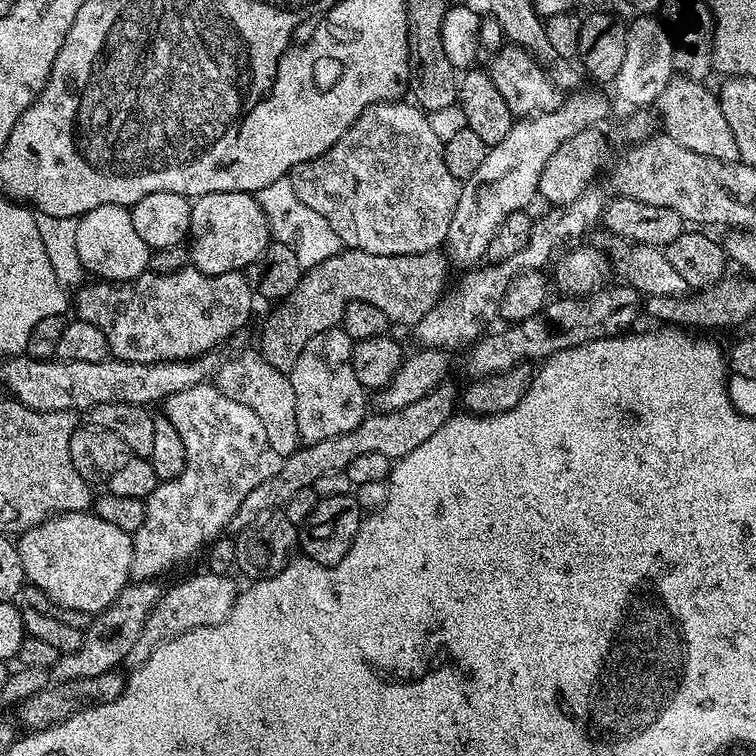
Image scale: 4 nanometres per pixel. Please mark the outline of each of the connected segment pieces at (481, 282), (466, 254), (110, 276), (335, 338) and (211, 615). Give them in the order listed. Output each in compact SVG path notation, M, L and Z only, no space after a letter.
M596 186L589 187L588 191L583 192L577 200L569 200L563 206L553 207L541 220L537 219L530 230L530 238L526 246L522 246L522 250L518 250L514 258L506 258L497 264L489 263L488 268L476 266L467 271L470 273L457 286L456 293L452 297L449 295L447 299L442 298L421 320L415 321L416 340L420 343L417 345L424 348L452 350L455 344L468 346L479 340L495 325L492 323L497 323L502 298L506 298L506 290L509 289L510 282L514 282L514 278L523 272L547 269L548 259L550 264L553 257L557 255L556 247L559 244L582 235L586 228L592 227L595 222L597 224L604 215L605 203L606 196L603 196Z
M573 91L569 95L572 97L569 100L567 97L558 110L517 119L510 134L506 134L502 142L489 147L477 172L463 181L446 241L446 252L453 265L479 265L487 257L488 243L490 238L494 238L498 226L502 226L502 218L506 218L506 214L525 211L529 207L527 204L537 199L542 170L546 170L550 154L554 154L562 142L574 138L574 134L591 129L599 120L607 118L607 98L584 91Z
M123 204L98 206L76 220L75 245L85 273L102 280L133 280L149 271L150 250L134 230L134 218Z
M337 326L310 338L306 342L306 350L302 350L302 354L298 354L298 362L294 362L290 379L296 403L298 434L304 444L322 442L354 430L354 426L362 423L369 411L369 397L368 400L364 397L367 396L366 389L354 375L353 343L343 328Z
M201 570L197 576L176 584L172 589L165 591L159 602L150 610L146 622L142 626L142 634L138 634L138 642L134 642L134 648L130 650L127 663L132 666L144 664L156 647L166 640L172 640L175 636L181 636L183 632L189 632L195 628L209 628L223 622L228 616L236 597L238 587L232 581L231 575L219 576L207 570Z

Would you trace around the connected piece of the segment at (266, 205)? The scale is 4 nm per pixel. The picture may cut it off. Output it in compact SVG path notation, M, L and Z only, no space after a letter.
M287 178L270 182L270 186L255 193L255 197L262 208L262 214L266 216L271 239L275 243L290 246L290 250L294 250L294 255L298 257L301 269L307 270L318 266L326 262L326 258L342 251L338 234L334 234L330 222L326 222L322 214L311 211L310 206L306 206L306 202L297 198L294 194L294 186Z

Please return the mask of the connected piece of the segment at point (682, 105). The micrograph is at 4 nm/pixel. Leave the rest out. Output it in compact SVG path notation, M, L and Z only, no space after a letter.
M677 75L672 78L667 90L659 95L654 105L655 111L658 110L659 114L664 116L663 131L665 135L671 137L679 145L685 146L696 154L718 158L719 161L737 161L740 157L738 146L731 133L730 126L727 125L726 118L723 117L720 99L713 89L710 91L706 87L708 86L703 81L687 79L685 76Z

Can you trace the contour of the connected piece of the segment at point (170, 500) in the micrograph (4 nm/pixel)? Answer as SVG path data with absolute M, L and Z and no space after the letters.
M205 382L174 394L163 401L162 412L174 430L178 430L182 446L186 446L186 470L182 470L178 478L157 483L156 489L144 501L144 521L132 537L131 579L136 582L161 578L167 572L174 571L179 564L194 559L199 552L201 555L231 525L246 494L262 486L266 478L274 478L282 463L282 458L274 454L274 449L270 447L258 414L254 414L250 406L242 406L242 402L226 398L226 394L222 394L211 383Z

